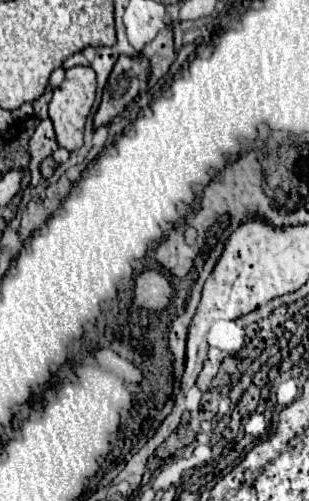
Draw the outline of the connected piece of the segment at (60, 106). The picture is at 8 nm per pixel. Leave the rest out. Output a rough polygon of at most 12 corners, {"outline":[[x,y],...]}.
{"outline":[[90,66],[66,70],[54,90],[50,120],[58,146],[82,146],[96,96]]}

